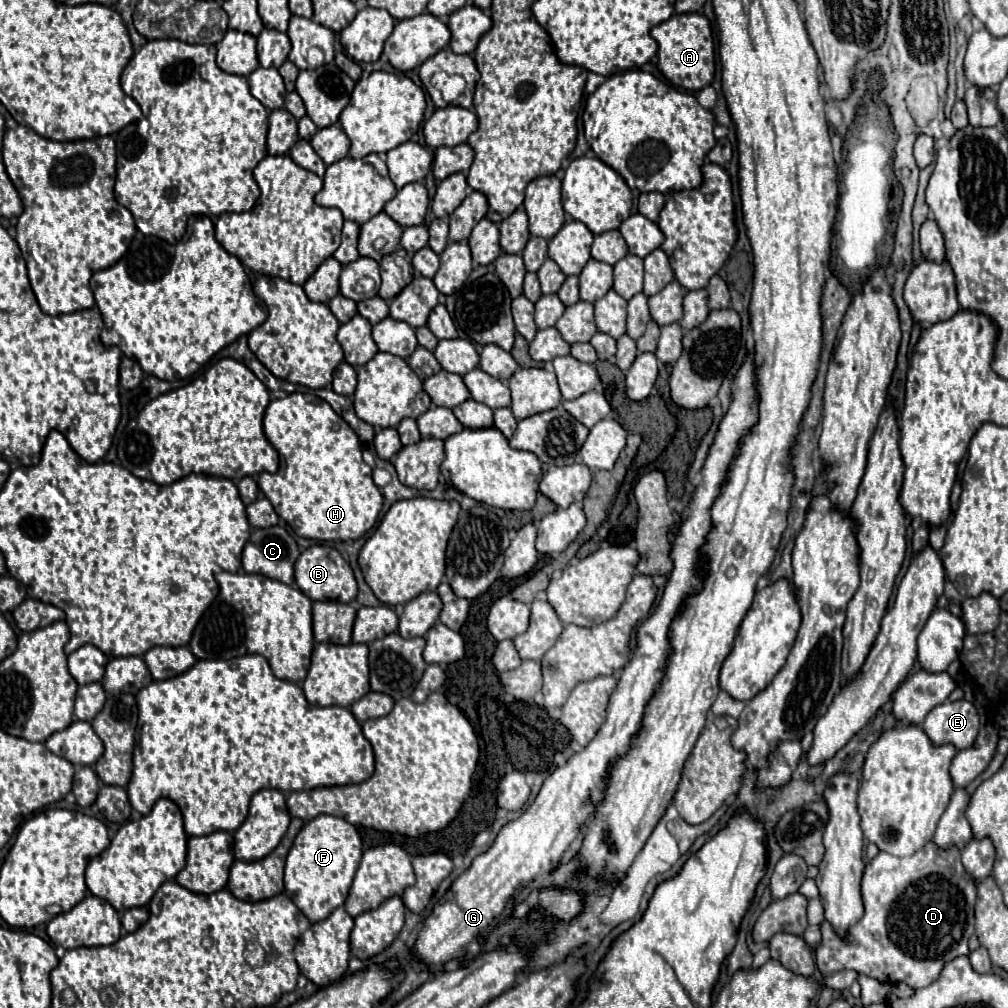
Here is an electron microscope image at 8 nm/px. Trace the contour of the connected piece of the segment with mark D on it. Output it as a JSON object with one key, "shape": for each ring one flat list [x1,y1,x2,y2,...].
{"shape":[[928,841,924,849,916,851,910,857,898,857,880,851,864,869,862,897,864,897,864,917,854,927,850,927,846,939,834,935,830,923,826,921,822,923,822,943,816,949,816,965,822,977,828,977,844,969,854,969,860,975,868,975,878,981,886,983,906,981,906,985,920,989,936,981,940,969,948,961,970,953,968,939,974,933,976,883,964,869,958,855,958,847,940,849,936,843]]}

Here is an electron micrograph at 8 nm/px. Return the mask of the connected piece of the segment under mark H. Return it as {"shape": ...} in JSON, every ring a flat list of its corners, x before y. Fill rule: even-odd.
{"shape":[[296,391,284,399,270,401,264,415,264,433,280,453,280,469,276,473,262,473,258,485,296,535,318,541,348,541,362,537,376,525,382,511,382,493,372,481,372,467,362,459,358,435,324,399]]}

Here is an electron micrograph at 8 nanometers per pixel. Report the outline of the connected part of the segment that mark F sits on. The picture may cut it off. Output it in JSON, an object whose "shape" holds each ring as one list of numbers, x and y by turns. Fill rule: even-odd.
{"shape":[[318,815,300,829,286,857,284,871,286,895,312,923,322,921,336,907,344,905,360,857,362,857,362,839,356,827,334,815]]}

